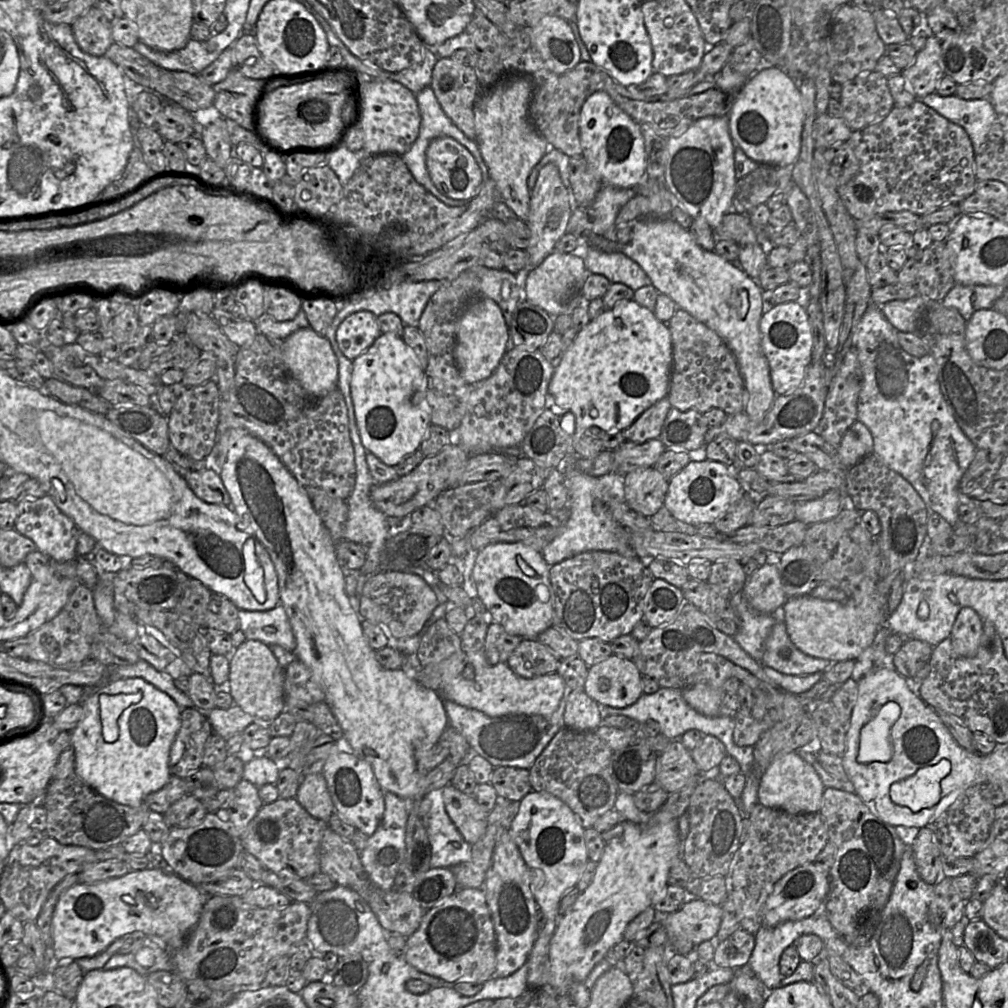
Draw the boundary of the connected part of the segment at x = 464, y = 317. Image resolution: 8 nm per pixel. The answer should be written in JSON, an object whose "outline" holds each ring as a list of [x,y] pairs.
{"outline":[[[477,296],[463,311],[458,321],[454,357],[461,377],[468,383],[488,378],[506,351],[508,326],[494,300]]]}

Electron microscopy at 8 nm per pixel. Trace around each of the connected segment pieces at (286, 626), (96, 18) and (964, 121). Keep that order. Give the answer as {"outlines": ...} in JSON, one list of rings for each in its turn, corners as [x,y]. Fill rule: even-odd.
{"outlines":[[[[281,603],[266,611],[240,609],[238,617],[239,628],[245,634],[246,639],[258,640],[266,645],[279,645],[295,653],[294,633]]],[[[96,6],[79,16],[71,28],[80,49],[91,56],[104,56],[114,42],[112,22]]],[[[933,92],[918,99],[966,131],[972,143],[974,156],[979,146],[988,140],[990,126],[998,118],[989,98],[964,100],[955,95],[941,96]]]]}

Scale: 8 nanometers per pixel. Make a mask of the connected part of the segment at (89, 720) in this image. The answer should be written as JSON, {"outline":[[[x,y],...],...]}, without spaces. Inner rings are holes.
{"outline":[[[138,677],[104,682],[91,690],[81,704],[82,718],[71,731],[76,774],[109,800],[131,807],[141,805],[147,795],[162,788],[171,776],[168,762],[171,746],[180,729],[179,706],[168,694]]]}

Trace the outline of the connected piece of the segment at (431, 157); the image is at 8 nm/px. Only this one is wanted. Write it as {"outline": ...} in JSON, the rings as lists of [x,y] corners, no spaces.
{"outline":[[[441,136],[430,142],[426,151],[426,166],[435,187],[448,198],[468,201],[478,194],[482,185],[482,174],[474,157],[451,137]]]}

